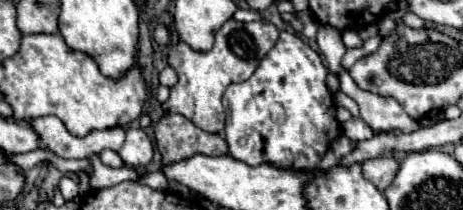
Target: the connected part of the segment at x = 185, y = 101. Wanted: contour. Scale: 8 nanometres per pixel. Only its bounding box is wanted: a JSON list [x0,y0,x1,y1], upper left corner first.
[163,19,279,133]

